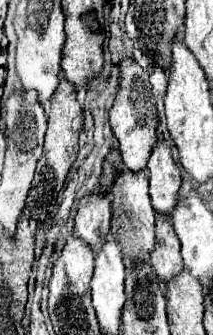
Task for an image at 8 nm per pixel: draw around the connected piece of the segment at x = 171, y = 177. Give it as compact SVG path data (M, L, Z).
M158 141L158 147L152 151L148 171L150 171L150 199L154 211L158 215L172 217L178 203L182 177L180 167L172 159L170 145L166 141Z

